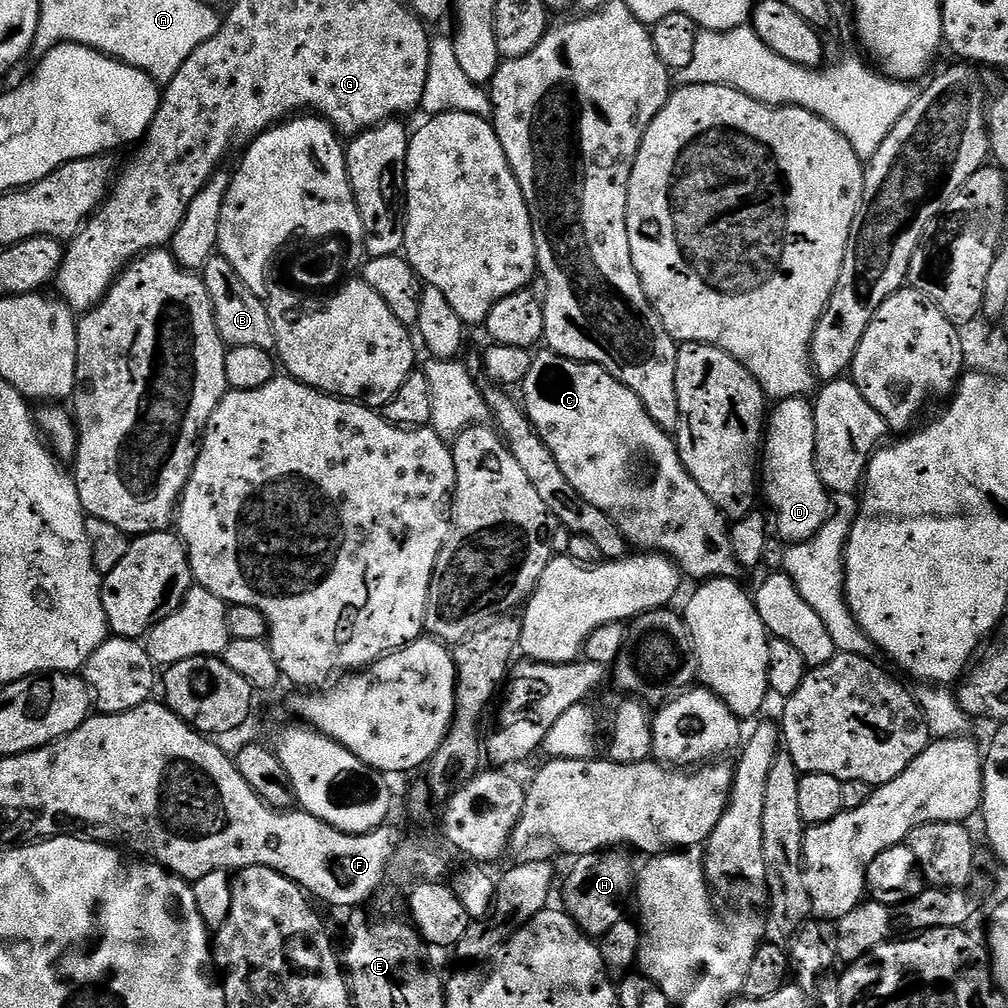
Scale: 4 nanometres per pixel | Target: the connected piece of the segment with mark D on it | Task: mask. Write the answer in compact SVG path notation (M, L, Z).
M805 397L781 400L773 412L771 409L765 425L760 484L772 510L773 531L788 544L816 535L831 513L831 495L817 472L812 405Z

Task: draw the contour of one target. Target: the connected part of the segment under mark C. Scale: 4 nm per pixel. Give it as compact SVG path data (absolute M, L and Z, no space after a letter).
M551 350L537 351L532 358L530 374L522 385L522 407L538 434L550 446L550 454L558 461L570 486L598 506L618 526L629 545L640 550L655 550L673 560L685 577L697 576L703 582L709 578L732 578L738 572L734 550L731 549L729 521L724 513L706 498L702 486L690 478L676 449L675 439L642 406L638 394L597 364L568 360Z

